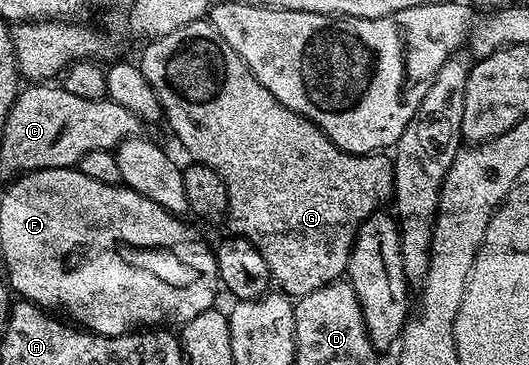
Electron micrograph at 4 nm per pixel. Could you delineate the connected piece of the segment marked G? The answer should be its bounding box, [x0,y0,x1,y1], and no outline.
[140,20,394,299]

